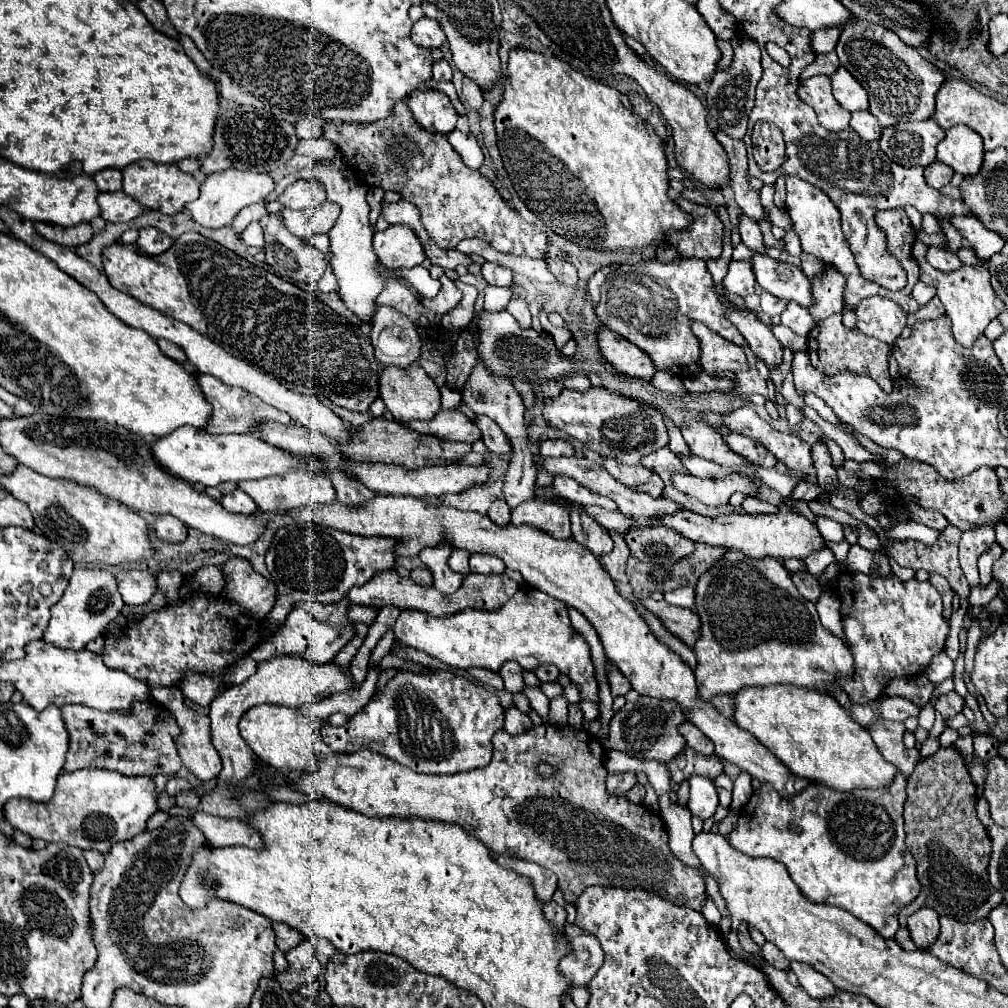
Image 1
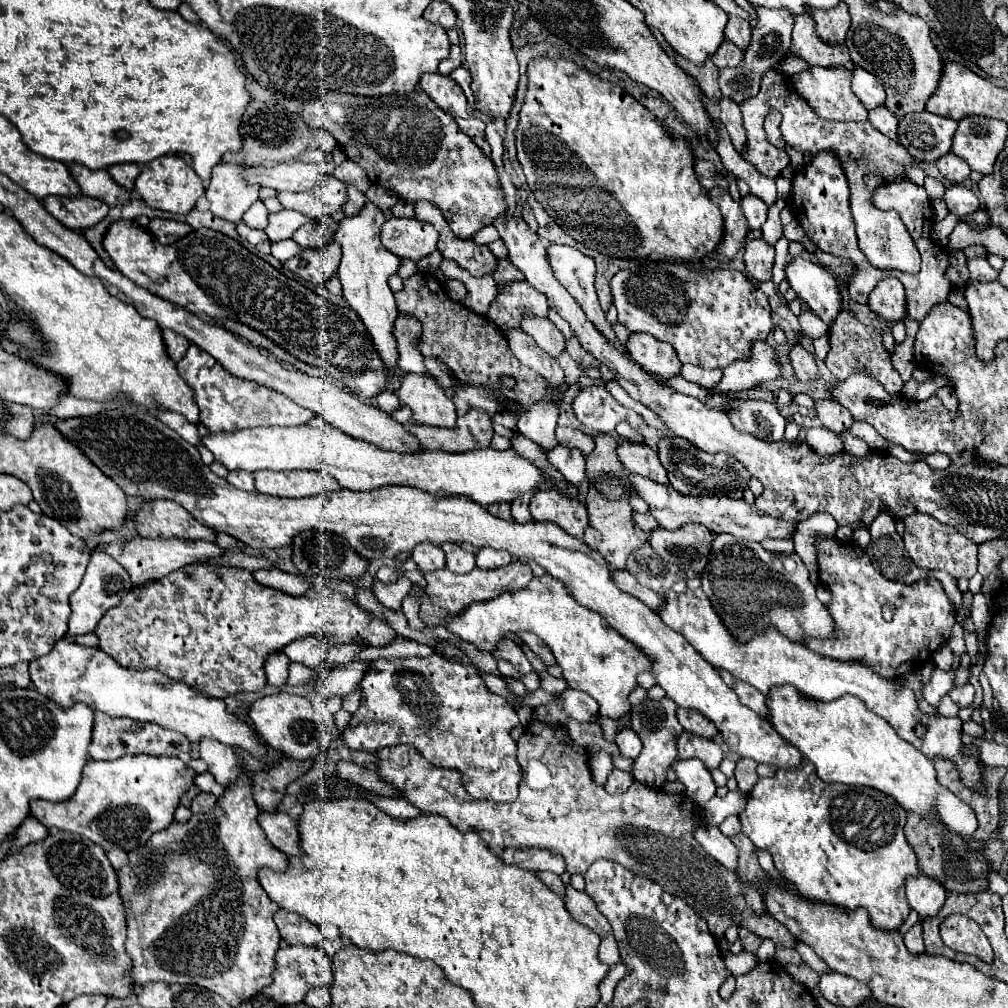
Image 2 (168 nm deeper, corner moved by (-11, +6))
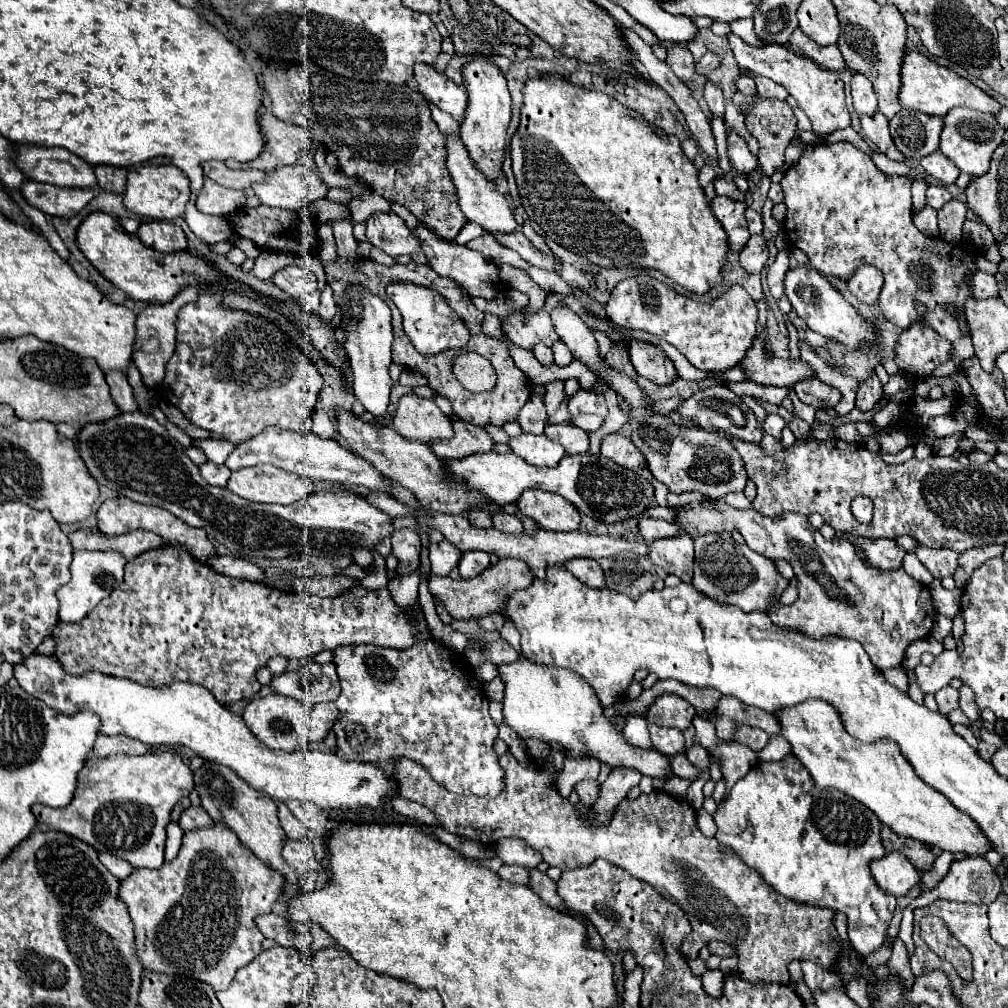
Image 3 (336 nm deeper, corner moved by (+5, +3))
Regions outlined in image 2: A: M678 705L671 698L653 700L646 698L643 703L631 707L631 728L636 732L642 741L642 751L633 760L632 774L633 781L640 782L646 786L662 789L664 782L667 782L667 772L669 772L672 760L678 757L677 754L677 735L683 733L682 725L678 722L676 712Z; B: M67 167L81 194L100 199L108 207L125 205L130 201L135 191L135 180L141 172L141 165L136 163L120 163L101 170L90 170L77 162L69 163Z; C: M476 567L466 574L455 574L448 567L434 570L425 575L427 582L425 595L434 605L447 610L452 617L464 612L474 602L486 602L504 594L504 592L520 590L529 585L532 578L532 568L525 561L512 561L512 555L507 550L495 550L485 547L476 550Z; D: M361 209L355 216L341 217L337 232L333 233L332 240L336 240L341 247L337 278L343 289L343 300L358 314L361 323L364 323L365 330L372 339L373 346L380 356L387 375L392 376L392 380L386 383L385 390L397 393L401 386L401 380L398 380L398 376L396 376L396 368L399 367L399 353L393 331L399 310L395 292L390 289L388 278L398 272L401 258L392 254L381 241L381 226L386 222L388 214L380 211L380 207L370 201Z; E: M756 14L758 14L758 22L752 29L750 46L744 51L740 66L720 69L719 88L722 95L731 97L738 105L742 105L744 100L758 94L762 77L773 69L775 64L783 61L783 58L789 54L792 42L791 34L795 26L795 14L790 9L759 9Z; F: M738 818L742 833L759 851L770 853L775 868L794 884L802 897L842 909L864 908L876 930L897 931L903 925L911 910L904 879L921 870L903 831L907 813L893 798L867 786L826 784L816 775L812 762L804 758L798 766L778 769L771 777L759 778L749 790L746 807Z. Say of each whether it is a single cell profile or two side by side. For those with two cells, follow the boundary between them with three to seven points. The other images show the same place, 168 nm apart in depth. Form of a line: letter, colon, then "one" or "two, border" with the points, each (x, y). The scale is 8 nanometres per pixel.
A: one
B: two, border (107, 169), (106, 171), (109, 175), (132, 194)
C: two, border (512, 562), (510, 561), (501, 567), (492, 569), (476, 567)
D: one
E: one
F: one

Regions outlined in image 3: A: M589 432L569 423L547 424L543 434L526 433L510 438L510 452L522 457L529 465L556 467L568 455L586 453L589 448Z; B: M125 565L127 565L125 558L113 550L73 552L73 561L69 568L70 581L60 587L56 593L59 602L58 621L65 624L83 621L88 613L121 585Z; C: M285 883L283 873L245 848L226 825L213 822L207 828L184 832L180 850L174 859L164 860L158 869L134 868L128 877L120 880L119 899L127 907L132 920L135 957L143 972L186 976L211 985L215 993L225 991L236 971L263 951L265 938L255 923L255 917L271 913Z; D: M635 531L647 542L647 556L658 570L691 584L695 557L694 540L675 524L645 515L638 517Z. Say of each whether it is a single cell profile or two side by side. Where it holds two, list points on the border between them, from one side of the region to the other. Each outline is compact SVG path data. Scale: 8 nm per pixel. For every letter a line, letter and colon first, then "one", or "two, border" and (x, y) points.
A: two, border (543, 435), (557, 442), (566, 454)
B: one
C: one
D: two, border (683, 533), (656, 538), (647, 543)

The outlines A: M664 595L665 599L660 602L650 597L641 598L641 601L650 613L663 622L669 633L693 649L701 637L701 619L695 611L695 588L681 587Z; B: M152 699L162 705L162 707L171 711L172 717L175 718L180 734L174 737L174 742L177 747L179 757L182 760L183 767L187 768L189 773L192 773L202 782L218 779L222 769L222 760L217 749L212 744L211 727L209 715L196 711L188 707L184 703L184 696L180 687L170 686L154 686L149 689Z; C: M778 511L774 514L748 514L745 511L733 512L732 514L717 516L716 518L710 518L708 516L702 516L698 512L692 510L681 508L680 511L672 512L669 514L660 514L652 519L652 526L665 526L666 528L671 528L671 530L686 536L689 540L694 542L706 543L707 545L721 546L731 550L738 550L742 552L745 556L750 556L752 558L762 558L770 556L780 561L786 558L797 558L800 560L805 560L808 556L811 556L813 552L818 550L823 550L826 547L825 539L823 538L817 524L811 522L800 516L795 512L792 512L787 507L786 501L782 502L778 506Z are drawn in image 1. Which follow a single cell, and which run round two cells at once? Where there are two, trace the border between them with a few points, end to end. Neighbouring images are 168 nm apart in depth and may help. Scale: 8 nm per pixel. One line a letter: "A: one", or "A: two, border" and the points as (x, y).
A: two, border (663, 599), (681, 607), (694, 609)
B: one
C: one

